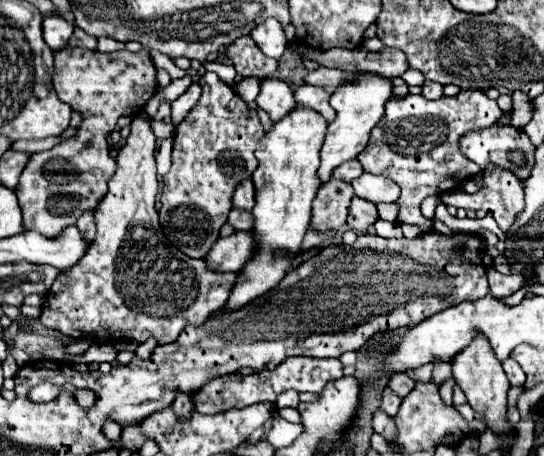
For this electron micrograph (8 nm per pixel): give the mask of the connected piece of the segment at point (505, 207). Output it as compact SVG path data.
M488 166L484 170L484 184L486 188L478 194L450 192L442 200L456 208L486 212L504 232L510 232L518 214L524 210L524 188L520 180L498 166Z

